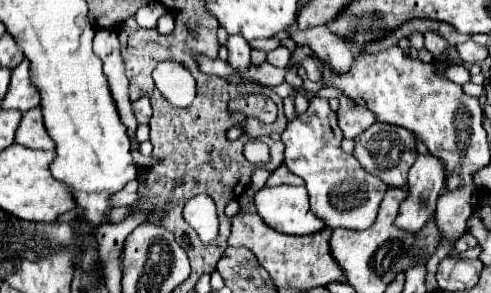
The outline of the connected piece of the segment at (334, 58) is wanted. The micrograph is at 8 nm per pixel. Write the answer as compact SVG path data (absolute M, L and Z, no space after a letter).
M295 23L286 29L290 38L300 46L306 44L312 48L312 52L324 60L330 68L332 74L340 76L346 74L354 62L354 52L352 52L352 44L348 40L340 40L336 38L332 32L328 32L328 28L320 26L320 28L310 28L310 30L299 30Z

